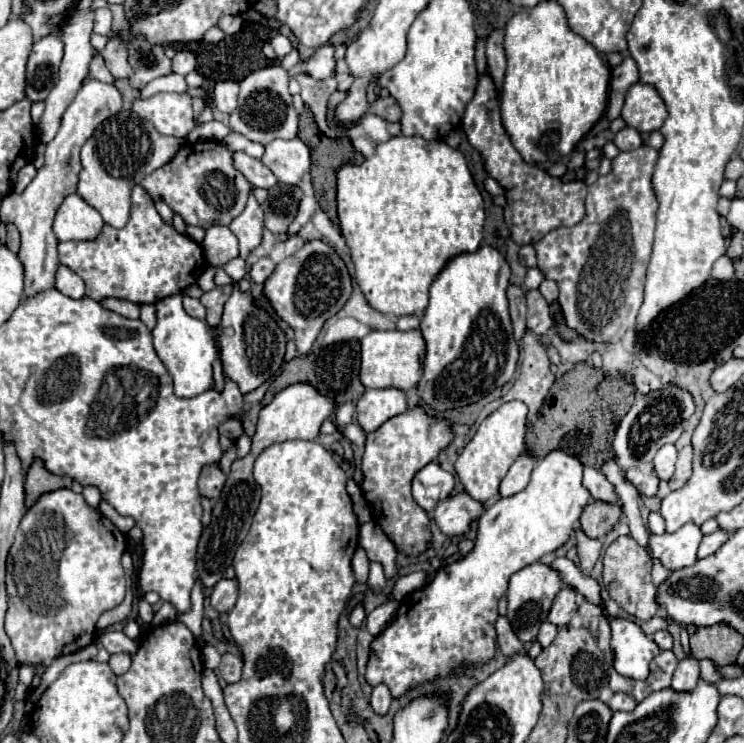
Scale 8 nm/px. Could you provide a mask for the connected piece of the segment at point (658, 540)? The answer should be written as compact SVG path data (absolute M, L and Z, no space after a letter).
M687 524L673 534L649 534L649 550L667 570L679 570L697 562L701 538L701 530L695 524Z

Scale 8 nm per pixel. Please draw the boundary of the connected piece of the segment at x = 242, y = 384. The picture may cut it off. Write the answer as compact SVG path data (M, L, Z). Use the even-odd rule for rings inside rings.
M217 268L215 272L215 284L233 284L233 294L225 304L223 320L217 330L213 330L213 336L217 338L217 344L221 346L221 360L223 360L223 372L229 380L233 380L241 394L247 394L255 388L259 388L263 382L273 378L281 364L285 354L285 334L277 326L277 322L261 308L253 304L253 298L245 292L241 294L237 288L237 282L233 282L223 268Z

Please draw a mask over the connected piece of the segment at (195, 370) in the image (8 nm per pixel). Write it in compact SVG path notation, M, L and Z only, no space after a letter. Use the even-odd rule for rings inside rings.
M181 294L163 298L155 304L157 308L157 326L153 330L153 344L155 352L169 370L175 382L175 394L179 398L193 398L203 394L213 386L213 360L217 358L215 340L203 320L189 316L183 310Z

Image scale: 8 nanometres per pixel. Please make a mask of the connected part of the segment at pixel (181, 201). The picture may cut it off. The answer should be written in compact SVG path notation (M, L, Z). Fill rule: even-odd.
M221 142L183 144L175 158L143 178L141 186L153 202L163 200L185 220L187 226L201 226L203 230L215 224L229 226L231 220L243 212L251 190L247 178L233 168L231 150Z

